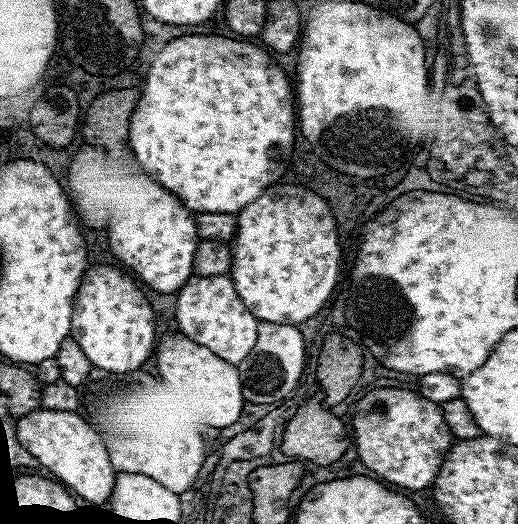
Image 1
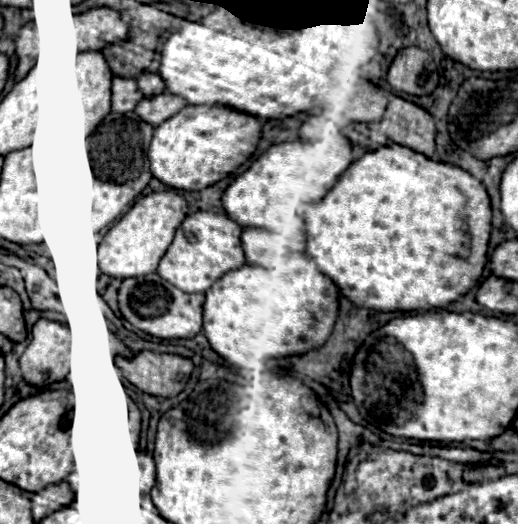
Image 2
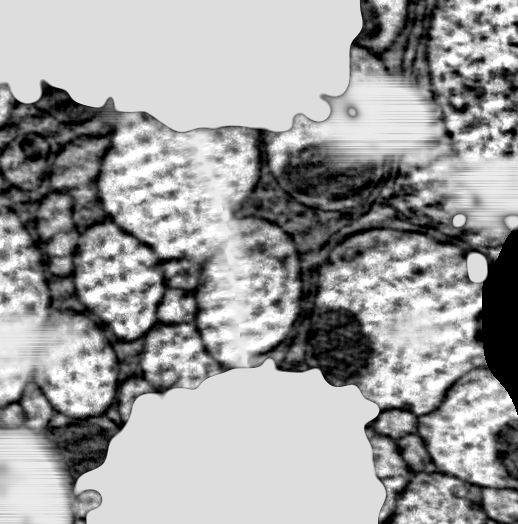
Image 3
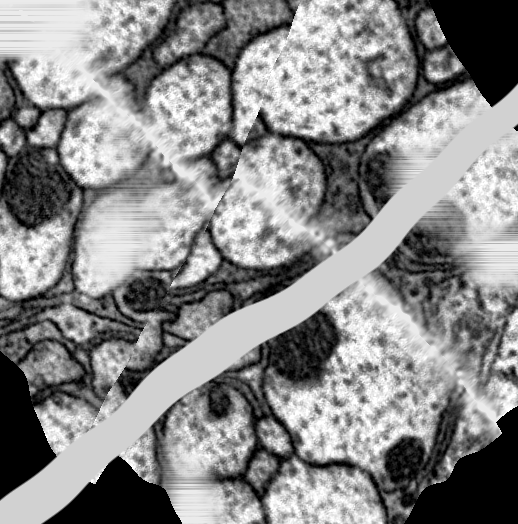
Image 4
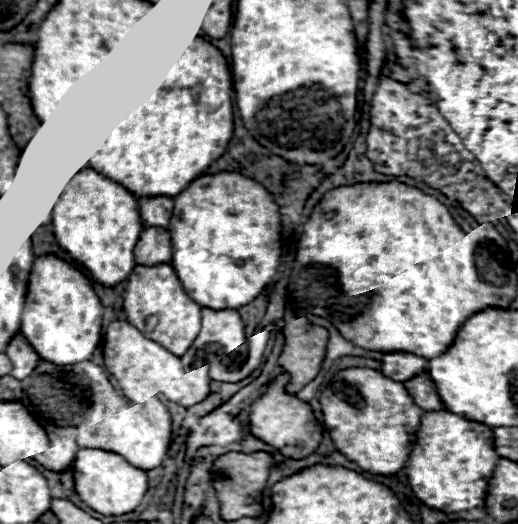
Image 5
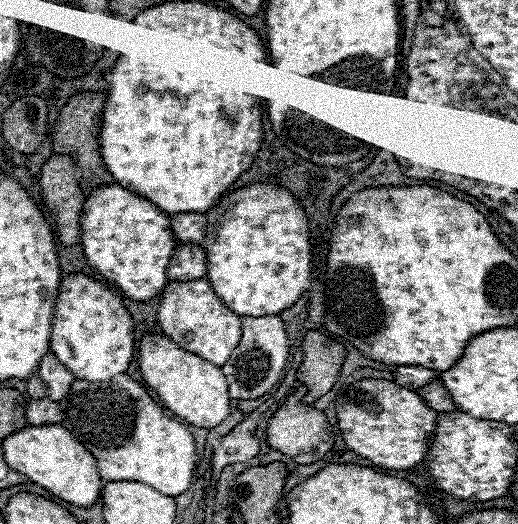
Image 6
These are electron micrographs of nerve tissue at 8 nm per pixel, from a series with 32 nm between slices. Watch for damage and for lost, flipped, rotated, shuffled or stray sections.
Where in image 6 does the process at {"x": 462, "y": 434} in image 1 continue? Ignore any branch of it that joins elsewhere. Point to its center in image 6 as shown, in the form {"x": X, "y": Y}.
{"x": 437, "y": 395}

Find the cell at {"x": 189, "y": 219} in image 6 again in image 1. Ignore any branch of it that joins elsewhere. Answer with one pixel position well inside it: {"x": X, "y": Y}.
{"x": 211, "y": 227}

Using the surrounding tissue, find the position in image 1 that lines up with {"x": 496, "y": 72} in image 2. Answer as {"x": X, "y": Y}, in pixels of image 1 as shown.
{"x": 56, "y": 22}

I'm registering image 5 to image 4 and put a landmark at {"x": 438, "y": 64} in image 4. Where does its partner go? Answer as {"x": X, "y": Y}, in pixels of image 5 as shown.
{"x": 215, "y": 21}

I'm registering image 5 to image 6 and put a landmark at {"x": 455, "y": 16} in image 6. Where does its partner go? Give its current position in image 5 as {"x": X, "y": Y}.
{"x": 425, "y": 80}

